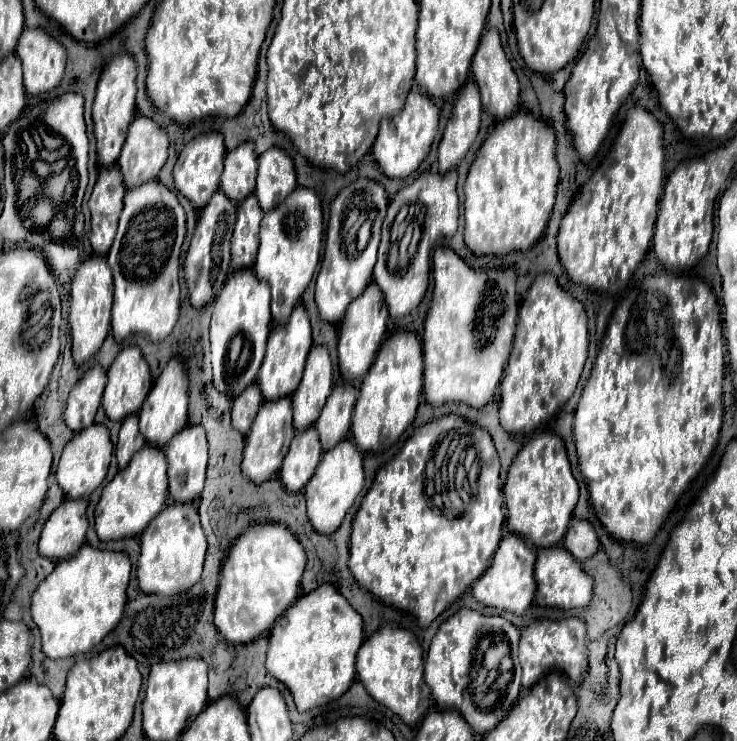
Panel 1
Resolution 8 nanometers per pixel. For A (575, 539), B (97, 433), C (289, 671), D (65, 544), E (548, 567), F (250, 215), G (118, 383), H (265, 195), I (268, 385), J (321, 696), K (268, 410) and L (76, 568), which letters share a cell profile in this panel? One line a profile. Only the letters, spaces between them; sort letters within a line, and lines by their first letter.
A
B
C J
D
E
F
G
H
I
K
L

